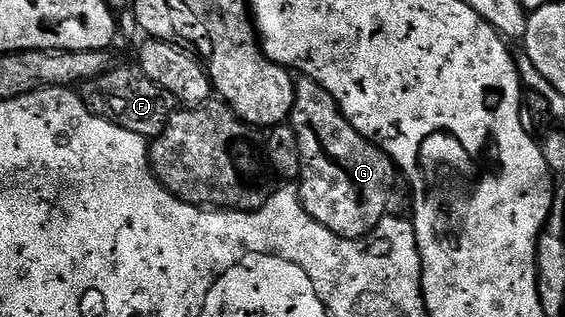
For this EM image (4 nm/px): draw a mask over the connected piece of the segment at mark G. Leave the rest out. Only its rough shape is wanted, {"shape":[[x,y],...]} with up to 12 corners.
{"shape":[[310,77],[288,124],[296,192],[316,223],[367,237],[387,216],[394,161]]}

